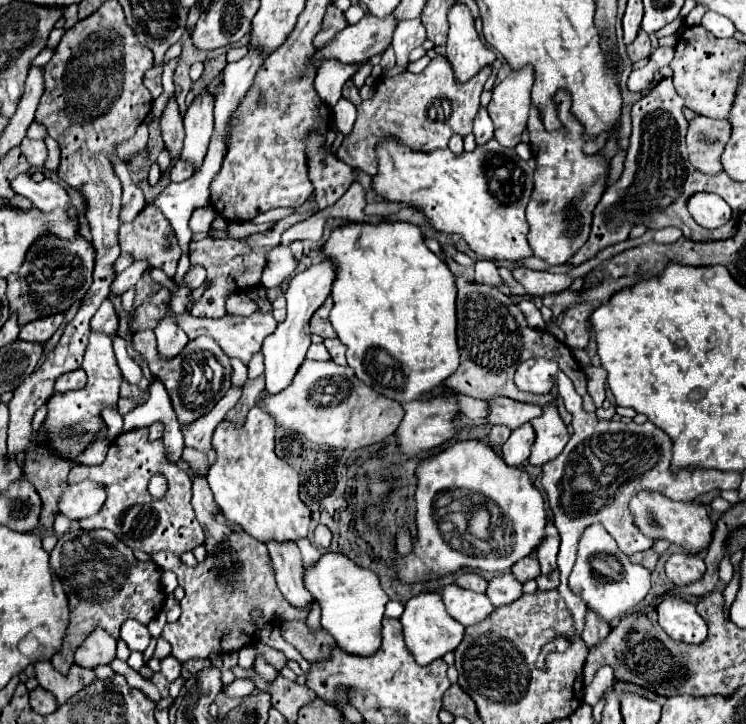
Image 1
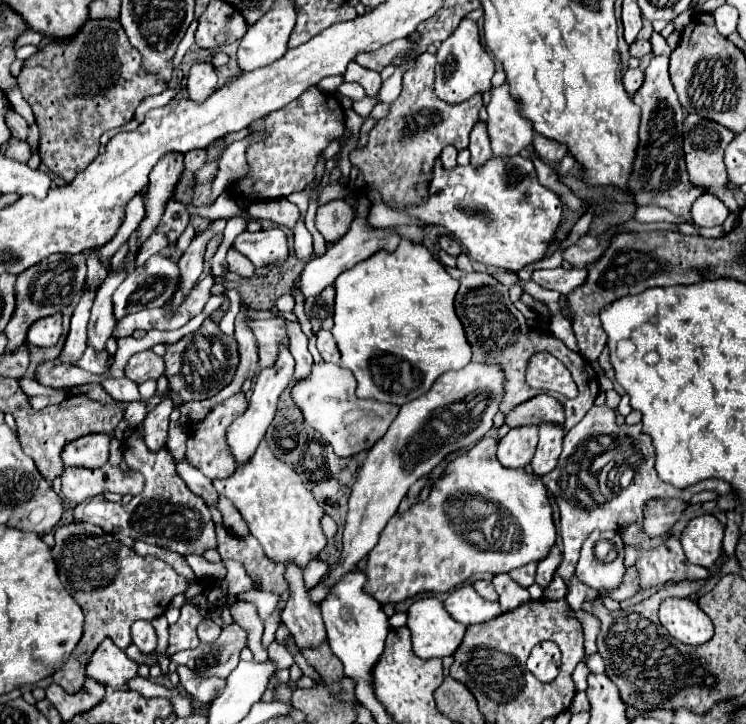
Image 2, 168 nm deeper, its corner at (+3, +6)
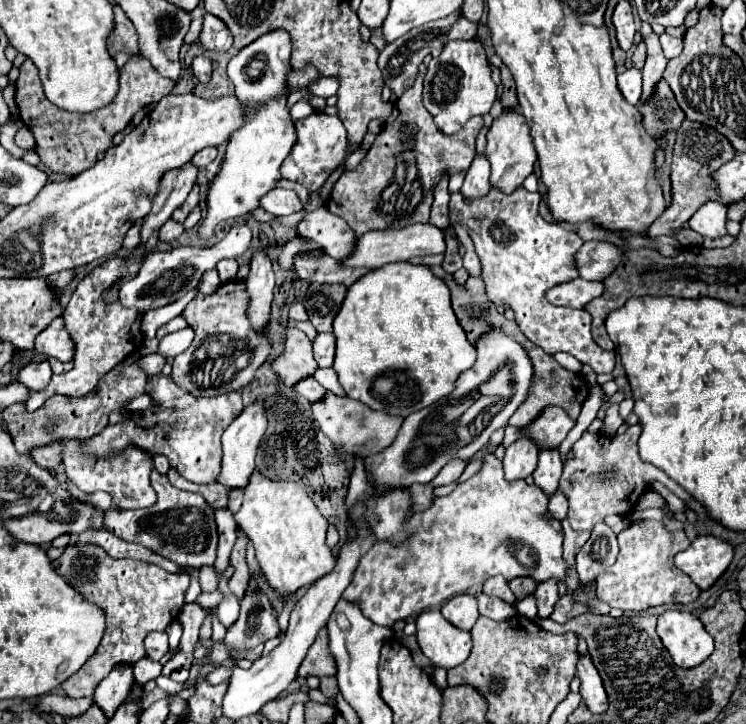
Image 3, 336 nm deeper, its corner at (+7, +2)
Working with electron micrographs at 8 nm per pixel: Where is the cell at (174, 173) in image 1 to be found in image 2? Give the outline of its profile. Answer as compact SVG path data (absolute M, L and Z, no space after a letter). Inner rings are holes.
M191 150L185 154L185 168L189 172L197 172L207 162L207 150Z

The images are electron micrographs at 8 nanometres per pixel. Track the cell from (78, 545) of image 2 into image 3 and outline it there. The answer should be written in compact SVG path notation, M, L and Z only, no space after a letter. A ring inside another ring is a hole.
M69 544L65 552L53 562L55 572L83 598L99 606L107 616L107 630L99 644L99 650L79 668L67 682L61 684L63 692L71 698L93 696L95 686L117 664L135 664L145 656L143 638L151 630L163 632L173 622L183 606L185 592L189 588L187 574L171 574L155 564L141 560L111 558L105 550L91 544Z

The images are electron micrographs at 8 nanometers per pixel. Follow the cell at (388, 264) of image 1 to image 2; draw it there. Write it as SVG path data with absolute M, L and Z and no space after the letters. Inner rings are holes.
M401 242L399 250L395 250L395 254L377 254L375 258L369 258L367 262L359 262L359 266L353 266L351 270L343 272L337 282L335 282L335 290L337 290L337 298L335 298L335 326L333 326L333 338L337 342L337 348L341 352L341 366L351 370L353 376L357 378L357 396L359 398L373 398L379 402L389 402L389 404L397 404L403 406L423 394L429 392L429 388L433 386L433 382L449 370L461 370L463 366L467 366L471 362L471 346L465 338L463 326L455 314L455 294L459 290L459 282L455 278L451 278L443 264L439 260L435 260L431 256L431 252L423 246L423 244L413 244L413 242Z

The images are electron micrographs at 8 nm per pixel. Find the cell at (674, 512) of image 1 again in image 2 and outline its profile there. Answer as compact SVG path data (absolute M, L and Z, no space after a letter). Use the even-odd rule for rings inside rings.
M715 516L693 518L681 534L685 556L691 564L711 568L723 554L725 528Z

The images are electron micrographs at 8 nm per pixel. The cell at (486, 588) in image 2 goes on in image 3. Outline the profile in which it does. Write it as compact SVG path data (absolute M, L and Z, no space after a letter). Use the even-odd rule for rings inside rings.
M483 592L477 594L477 602L479 602L479 614L491 620L509 620L515 614L513 606L509 606L501 598L495 598Z

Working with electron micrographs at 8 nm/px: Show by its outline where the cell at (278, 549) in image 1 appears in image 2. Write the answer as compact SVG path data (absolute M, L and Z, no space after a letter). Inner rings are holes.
M287 566L285 578L289 582L291 596L283 610L283 624L289 628L299 650L317 648L325 642L321 610L315 610L315 606L311 606L311 600L307 598L307 588L303 586L303 574L299 568Z

